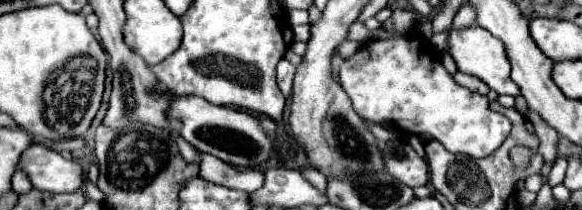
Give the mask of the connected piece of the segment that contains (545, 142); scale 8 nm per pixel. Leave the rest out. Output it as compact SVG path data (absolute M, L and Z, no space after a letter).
M528 109L524 117L534 125L536 135L540 137L540 153L546 159L546 163L552 163L556 157L556 143L558 143L558 131L554 131L536 111Z

